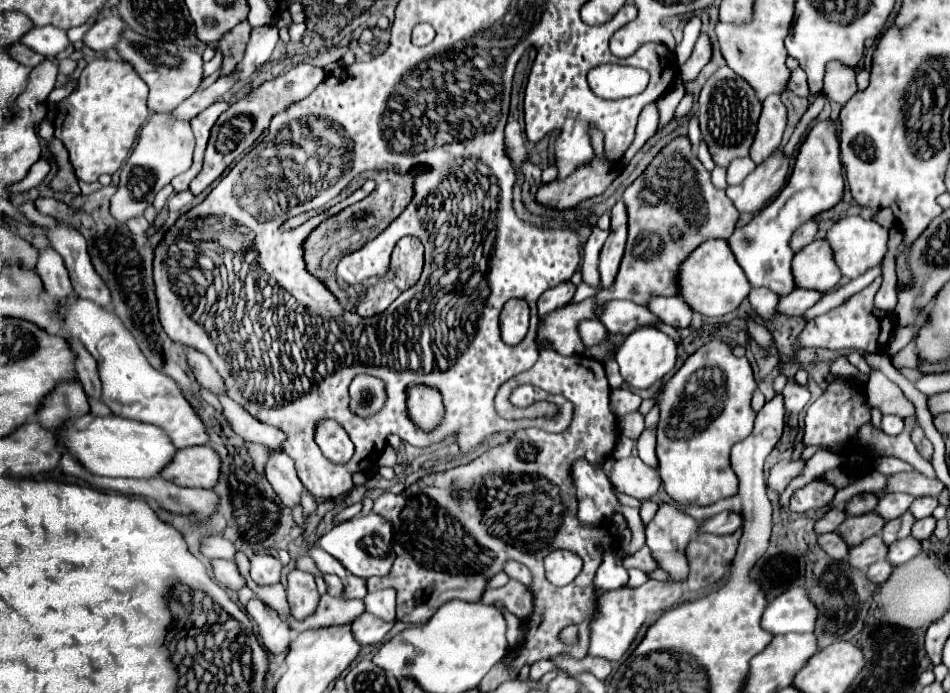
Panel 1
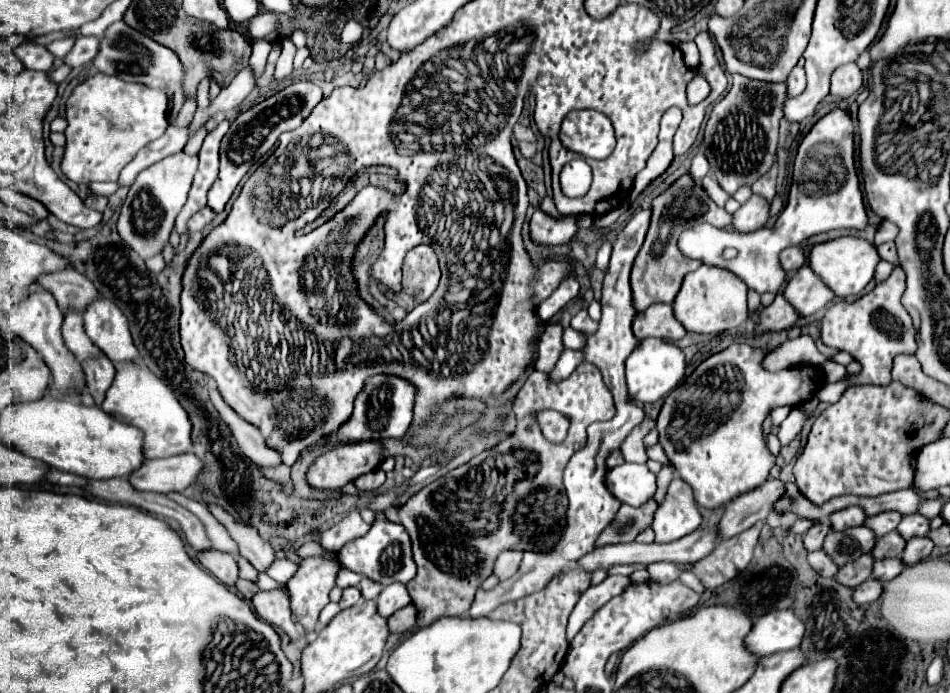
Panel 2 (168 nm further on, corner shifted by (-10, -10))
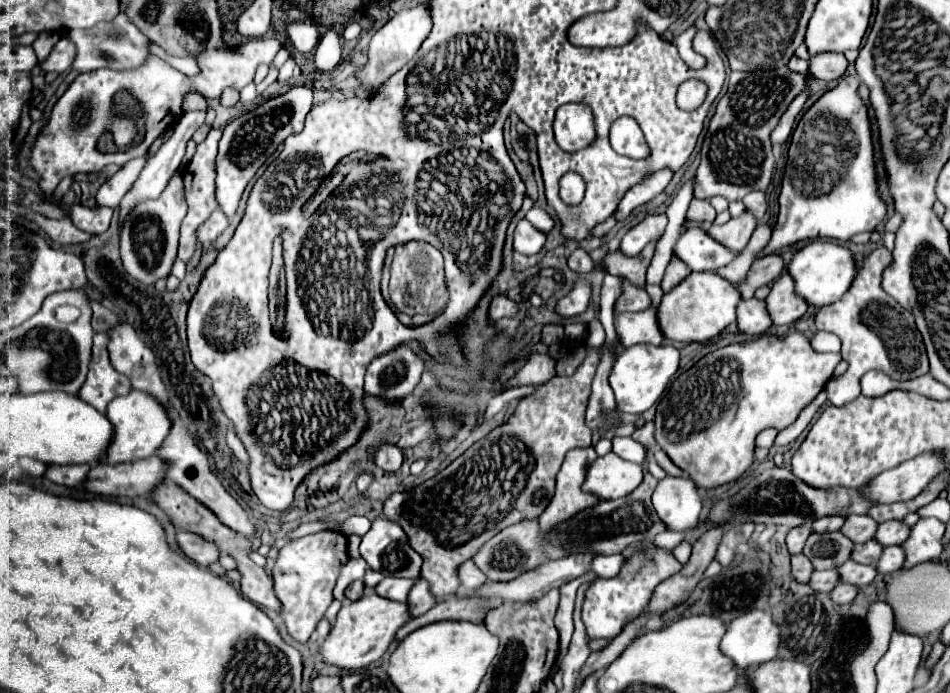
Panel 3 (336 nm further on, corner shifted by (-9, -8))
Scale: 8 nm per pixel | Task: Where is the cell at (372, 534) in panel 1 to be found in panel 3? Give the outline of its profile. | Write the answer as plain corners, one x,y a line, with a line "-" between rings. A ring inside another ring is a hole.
377,518
359,546
361,558
383,576
419,578
421,556
409,546
407,534
397,522

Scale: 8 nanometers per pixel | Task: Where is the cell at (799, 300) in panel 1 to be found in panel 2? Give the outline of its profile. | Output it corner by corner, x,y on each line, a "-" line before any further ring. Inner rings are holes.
776,294
774,302
758,312
758,324
756,332
772,332
772,330
788,330
796,324
798,314
796,310
782,298
782,294

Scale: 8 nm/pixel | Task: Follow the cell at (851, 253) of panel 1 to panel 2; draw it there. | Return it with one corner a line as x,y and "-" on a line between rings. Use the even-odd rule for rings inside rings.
842,236
830,242
816,244
808,254
808,266
834,292
836,298
858,296
866,288
866,284
872,280
878,262
880,262
880,256
876,252
876,246
852,236

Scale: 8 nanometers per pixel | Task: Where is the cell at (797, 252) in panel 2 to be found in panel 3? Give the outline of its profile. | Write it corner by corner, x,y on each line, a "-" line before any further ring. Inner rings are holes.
769,254
761,260
755,260
749,274
747,274
747,280
743,284
739,284
739,292
745,300
753,298
753,292
763,286
763,284
771,284
773,280
777,280
781,276
781,272
785,270
785,262
779,254

